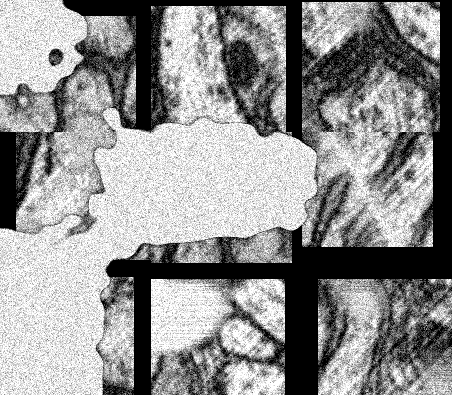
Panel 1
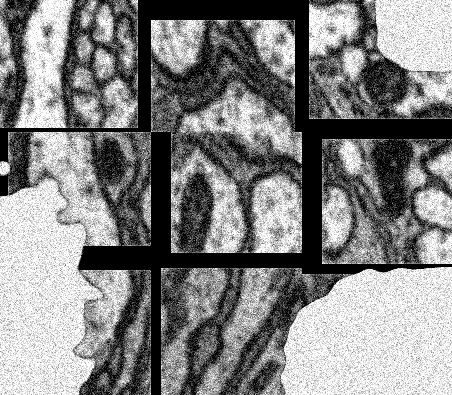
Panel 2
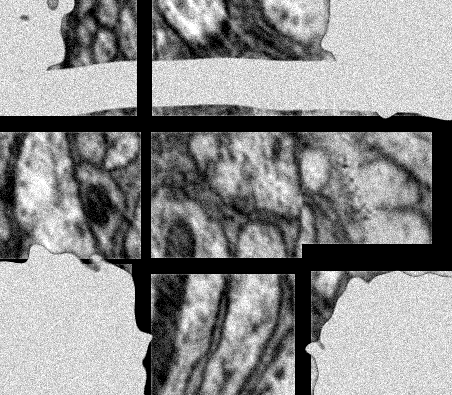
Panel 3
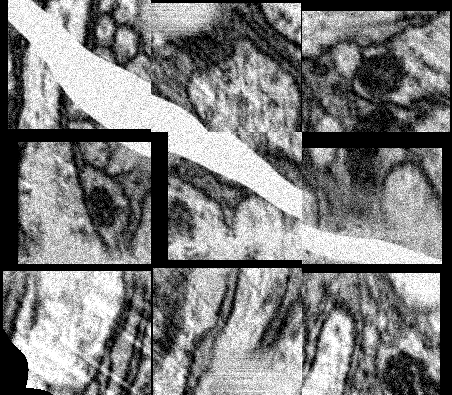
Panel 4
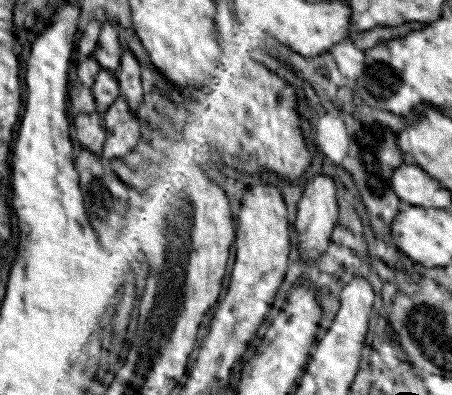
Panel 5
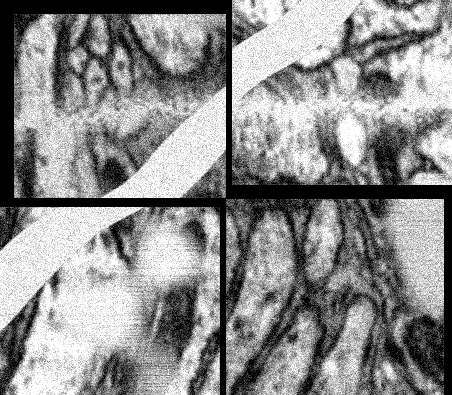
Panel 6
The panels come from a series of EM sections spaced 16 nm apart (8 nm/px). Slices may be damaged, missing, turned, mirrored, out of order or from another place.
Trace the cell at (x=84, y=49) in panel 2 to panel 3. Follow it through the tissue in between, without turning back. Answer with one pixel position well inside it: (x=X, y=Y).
(x=87, y=28)

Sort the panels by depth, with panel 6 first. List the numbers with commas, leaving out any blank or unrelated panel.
6, 5, 3, 1, 4, 2

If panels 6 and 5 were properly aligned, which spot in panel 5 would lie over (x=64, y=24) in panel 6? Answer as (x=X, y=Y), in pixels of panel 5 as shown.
(x=74, y=39)

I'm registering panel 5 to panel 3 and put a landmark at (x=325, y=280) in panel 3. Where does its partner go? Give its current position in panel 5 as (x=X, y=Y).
(x=318, y=226)

